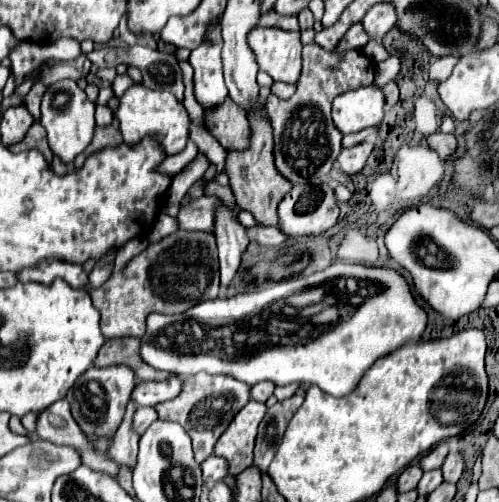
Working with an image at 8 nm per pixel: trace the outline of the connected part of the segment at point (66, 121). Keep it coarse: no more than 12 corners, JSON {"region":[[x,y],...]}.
{"region":[[76,80],[50,84],[40,124],[72,162],[92,140],[94,102]]}

